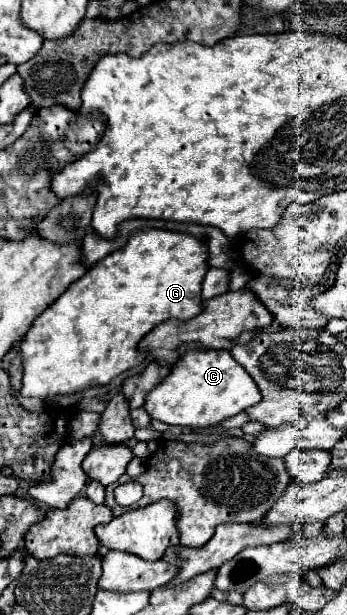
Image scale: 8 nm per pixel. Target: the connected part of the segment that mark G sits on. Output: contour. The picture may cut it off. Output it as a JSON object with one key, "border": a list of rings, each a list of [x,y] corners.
{"border":[[[148,229],[132,233],[128,243],[100,259],[88,269],[84,277],[74,281],[34,323],[18,345],[22,359],[22,397],[54,399],[60,395],[74,395],[88,387],[106,385],[114,377],[134,369],[144,361],[144,353],[138,353],[140,339],[156,325],[178,319],[188,321],[202,311],[200,277],[208,271],[206,247],[192,235],[172,233],[160,229]]]}

